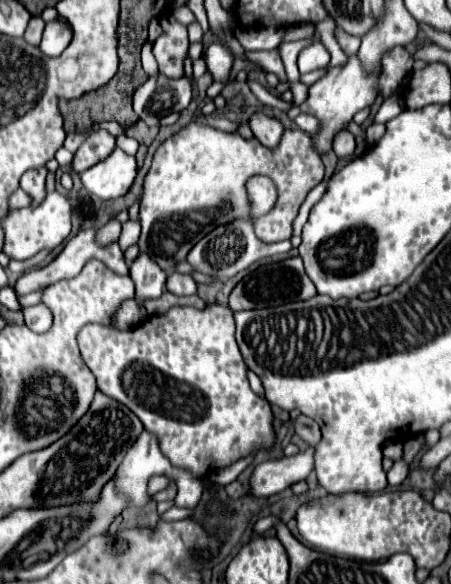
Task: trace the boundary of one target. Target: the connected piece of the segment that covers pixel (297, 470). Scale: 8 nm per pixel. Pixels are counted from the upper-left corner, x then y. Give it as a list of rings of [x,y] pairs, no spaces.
[[[308,446],[306,450],[284,456],[278,460],[266,460],[254,468],[254,474],[250,478],[250,486],[254,496],[274,496],[292,484],[306,480],[310,472],[314,472],[314,452],[316,446]]]

